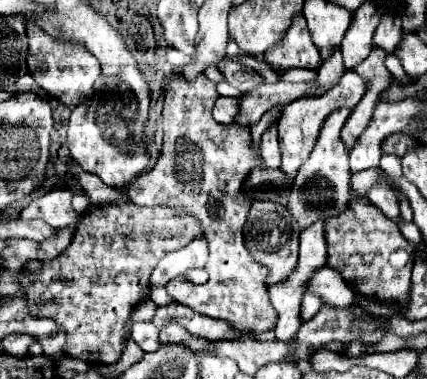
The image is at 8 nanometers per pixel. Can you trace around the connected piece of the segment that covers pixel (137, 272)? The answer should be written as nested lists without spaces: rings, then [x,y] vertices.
[[[131,202],[127,206],[89,206],[71,244],[57,258],[41,262],[33,276],[19,278],[29,314],[51,318],[65,328],[69,356],[87,362],[115,362],[129,338],[123,326],[131,308],[149,292],[149,274],[159,256],[183,248],[189,238],[203,238],[203,228],[183,210],[141,208]]]

